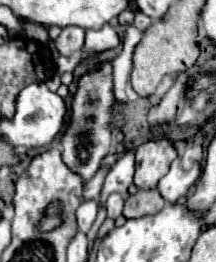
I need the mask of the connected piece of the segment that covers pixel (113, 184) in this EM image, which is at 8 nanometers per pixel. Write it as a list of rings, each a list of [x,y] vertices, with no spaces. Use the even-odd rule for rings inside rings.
[[[133,152],[123,156],[121,160],[117,160],[117,164],[107,172],[105,176],[105,184],[103,184],[103,192],[101,192],[101,206],[105,202],[105,198],[113,192],[119,192],[119,194],[125,194],[127,188],[133,184],[131,178],[135,174],[135,156]]]

